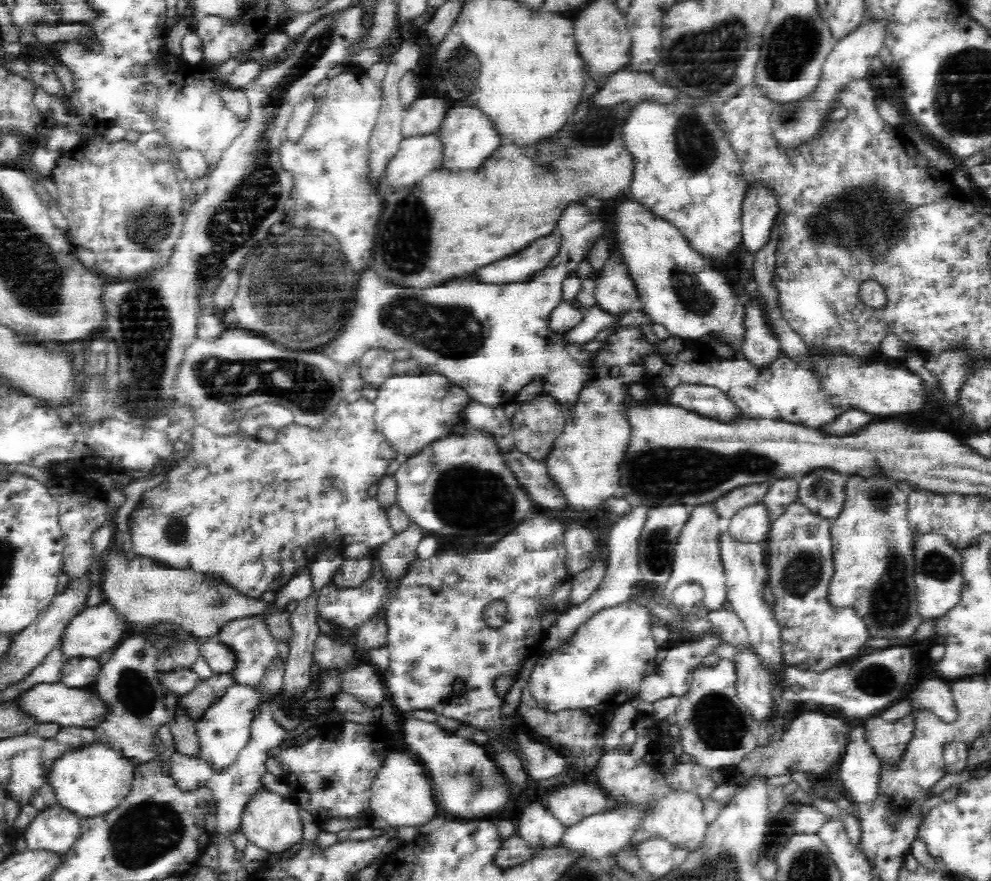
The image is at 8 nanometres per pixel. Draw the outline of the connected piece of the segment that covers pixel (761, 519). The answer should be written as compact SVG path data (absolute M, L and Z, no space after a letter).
M759 503L740 510L731 519L728 532L737 542L766 543L770 528L766 508Z

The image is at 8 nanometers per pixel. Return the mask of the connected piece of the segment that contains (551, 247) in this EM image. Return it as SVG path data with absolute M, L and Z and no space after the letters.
M556 234L536 240L530 248L522 250L520 254L492 262L474 272L476 282L484 284L508 284L508 282L524 282L535 272L542 270L550 261L559 255L560 239Z

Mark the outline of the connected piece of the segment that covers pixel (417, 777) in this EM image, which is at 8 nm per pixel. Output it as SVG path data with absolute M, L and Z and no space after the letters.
M392 750L385 755L381 767L371 786L370 808L374 818L385 820L390 826L418 827L430 822L438 813L432 786L428 774L423 767L414 762L407 752Z

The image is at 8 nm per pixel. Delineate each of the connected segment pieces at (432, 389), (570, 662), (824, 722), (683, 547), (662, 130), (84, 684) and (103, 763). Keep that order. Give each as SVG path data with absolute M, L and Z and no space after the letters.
M391 374L380 383L373 403L376 428L384 433L388 444L404 459L413 457L430 443L446 437L456 423L462 422L468 395L442 374Z
M628 600L597 612L584 626L576 630L570 643L562 646L557 652L538 652L538 658L527 683L529 692L536 699L536 705L542 710L556 712L564 709L600 710L606 705L621 705L632 701L638 694L642 678L658 666L662 657L663 651L657 647L650 631L652 620L654 615L650 608Z
M818 711L804 712L797 717L791 717L785 726L782 734L776 742L774 736L768 738L770 744L758 744L752 753L748 753L747 757L734 768L738 768L738 778L744 782L749 776L760 771L769 777L792 774L793 772L807 772L809 774L823 773L830 764L838 760L844 754L846 745L848 744L848 724L844 724L840 718L830 716L826 713Z
M714 503L689 507L689 518L678 536L669 582L662 586L662 593L669 601L673 600L672 592L678 586L698 584L703 590L702 606L706 612L718 610L727 604L727 588L725 585L725 569L720 558L721 534L720 514Z
M681 98L678 104L674 104L674 106L662 106L658 103L642 102L642 104L636 104L636 108L632 110L631 117L628 118L628 122L626 122L626 126L624 126L624 138L626 138L628 149L632 151L635 163L634 176L627 195L646 205L656 216L660 216L660 218L671 222L680 231L680 234L684 236L690 250L699 254L705 261L710 261L712 267L716 267L716 269L720 271L725 266L724 264L734 256L736 248L741 247L743 239L741 233L741 215L744 198L746 198L747 186L742 178L741 165L736 157L736 153L731 147L727 137L723 136L716 128L713 116L711 116L712 111L711 103L692 100L684 101L683 98Z
M67 658L60 670L60 682L70 688L91 689L90 684L94 684L100 669L97 658Z
M98 742L64 751L52 761L46 784L53 790L58 806L76 816L94 818L102 816L120 804L128 796L134 782L134 767L119 752Z

